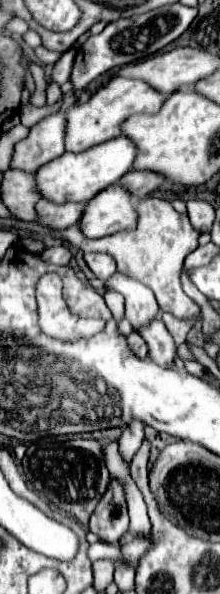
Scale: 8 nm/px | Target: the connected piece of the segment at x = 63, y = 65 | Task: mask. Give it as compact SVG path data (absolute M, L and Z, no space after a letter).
M70 48L70 50L66 50L66 52L60 56L60 60L54 64L52 80L50 80L50 82L64 84L64 82L68 80L70 70L72 70L72 62L74 62L74 54L76 54L76 50L74 50L74 48Z

